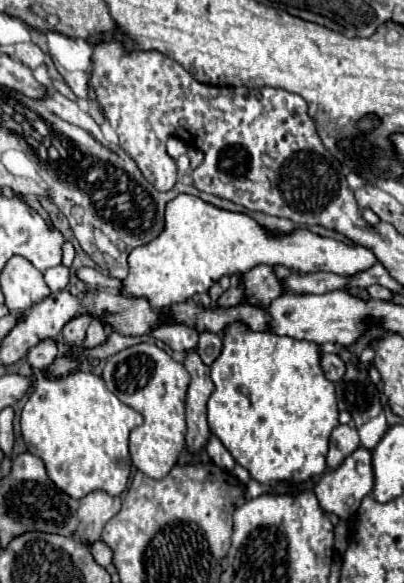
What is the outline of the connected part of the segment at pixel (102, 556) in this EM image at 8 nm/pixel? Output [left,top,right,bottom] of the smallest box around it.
[92,541,114,567]

